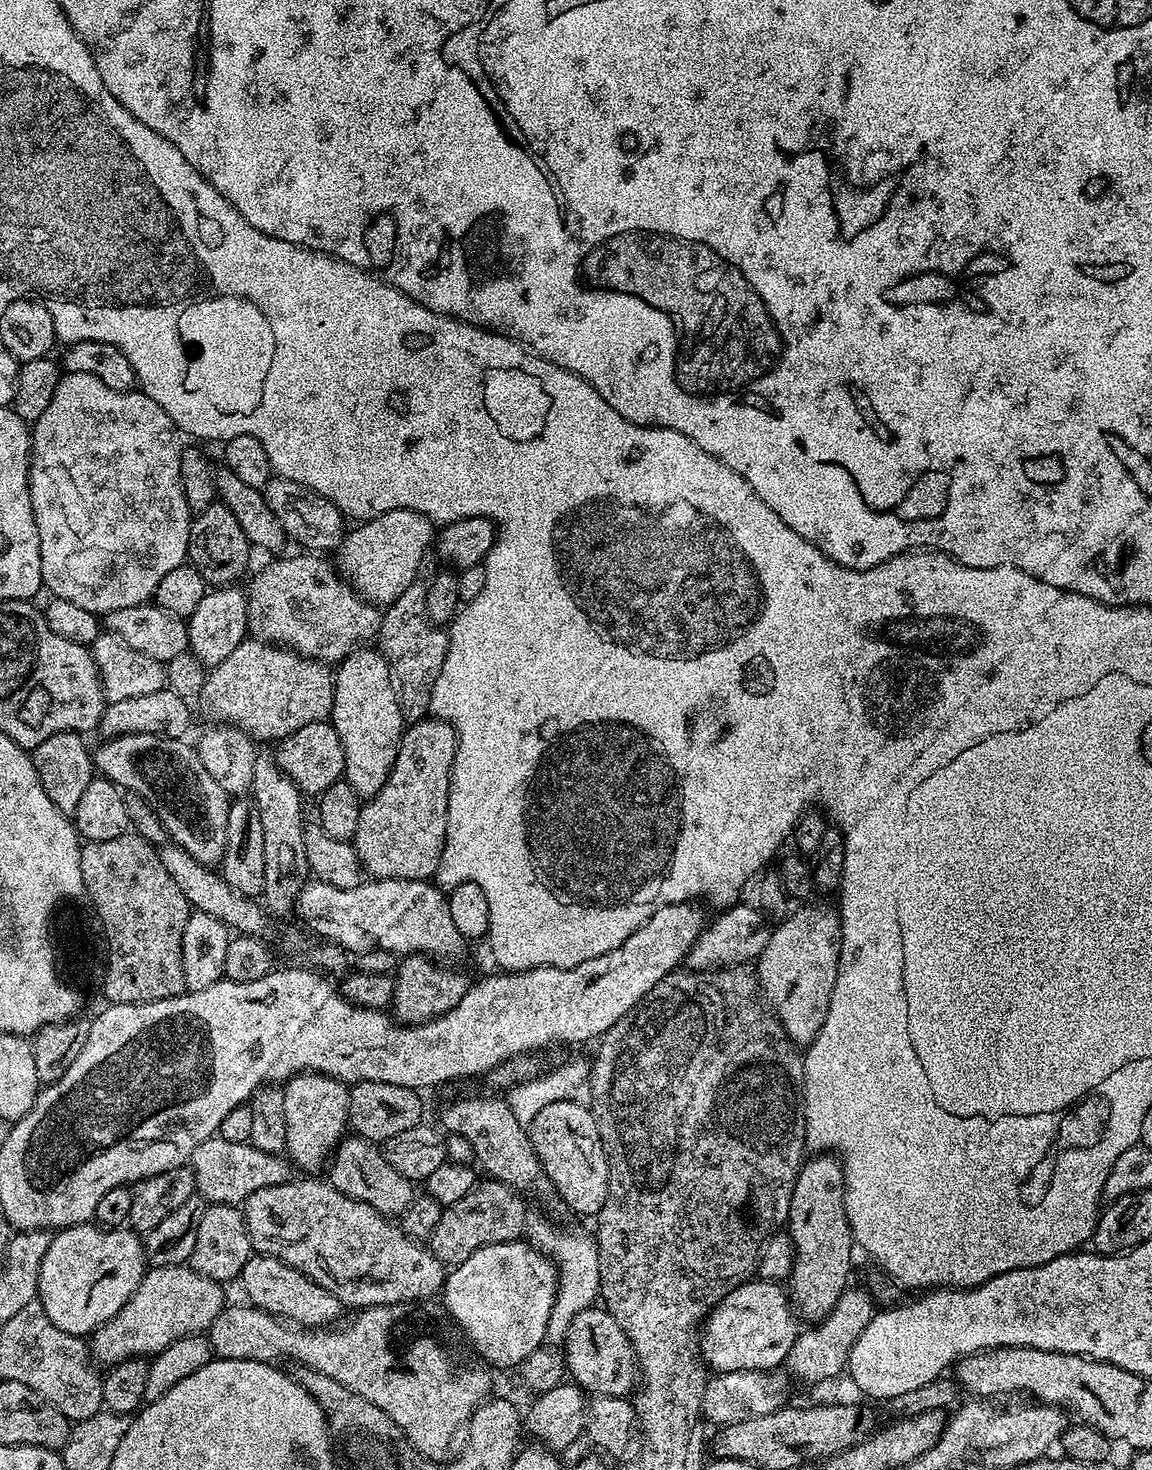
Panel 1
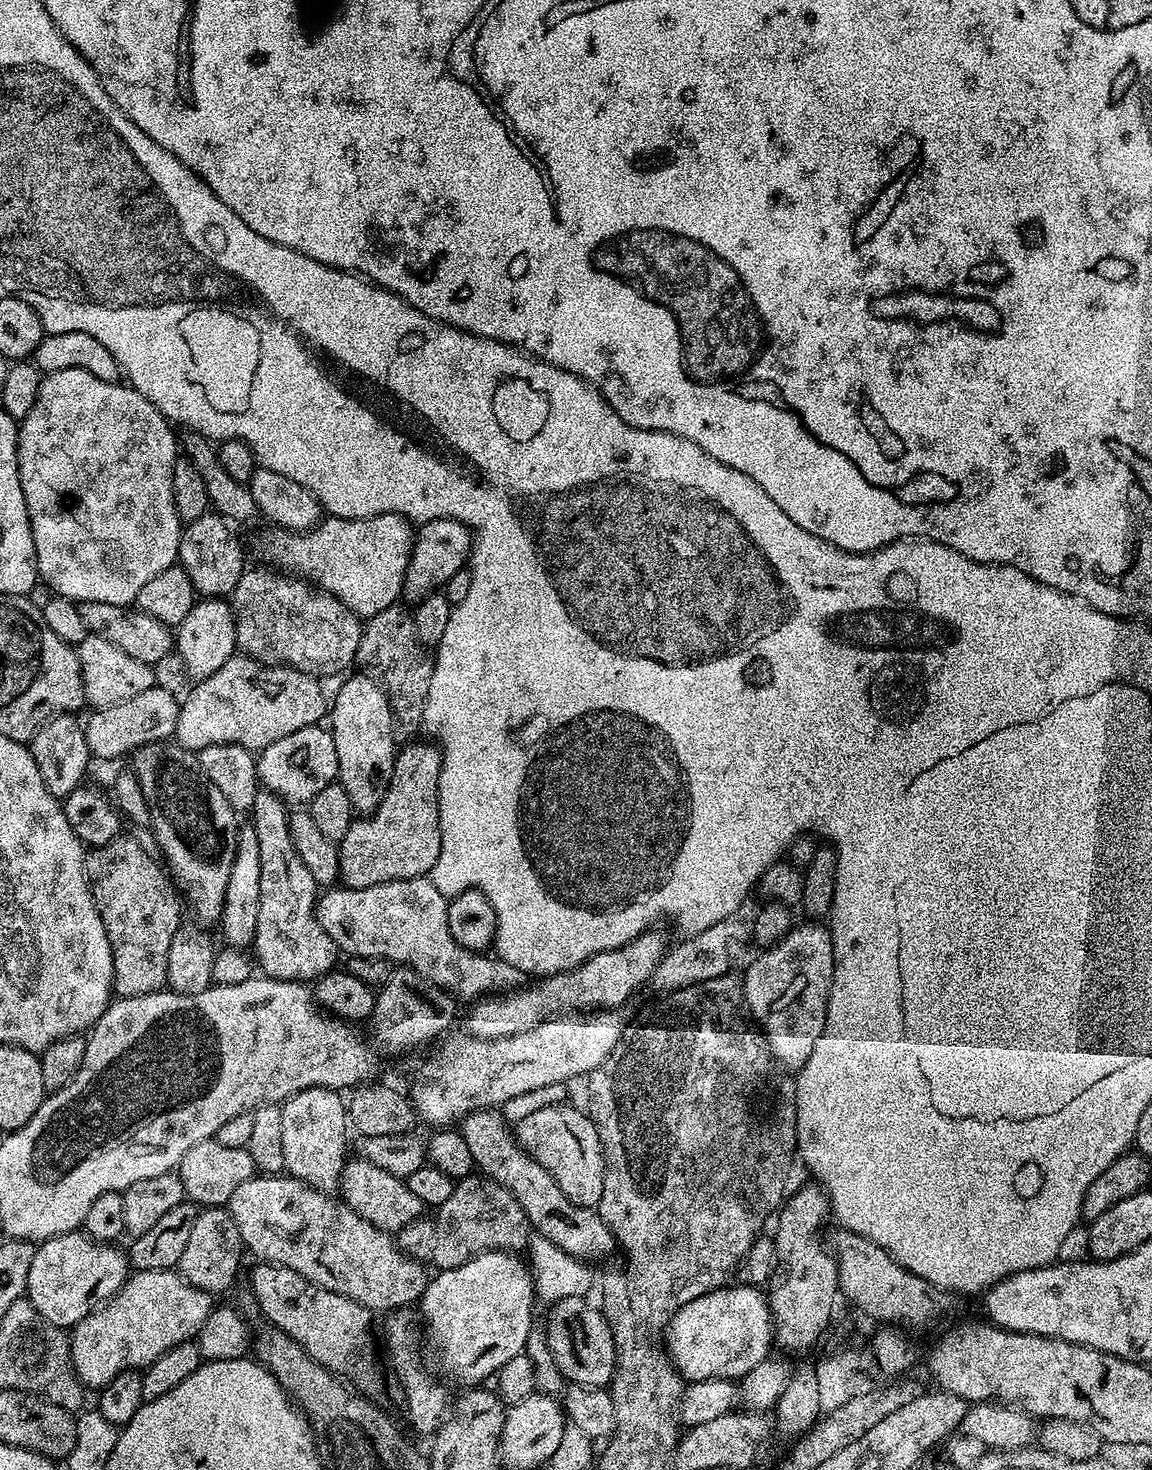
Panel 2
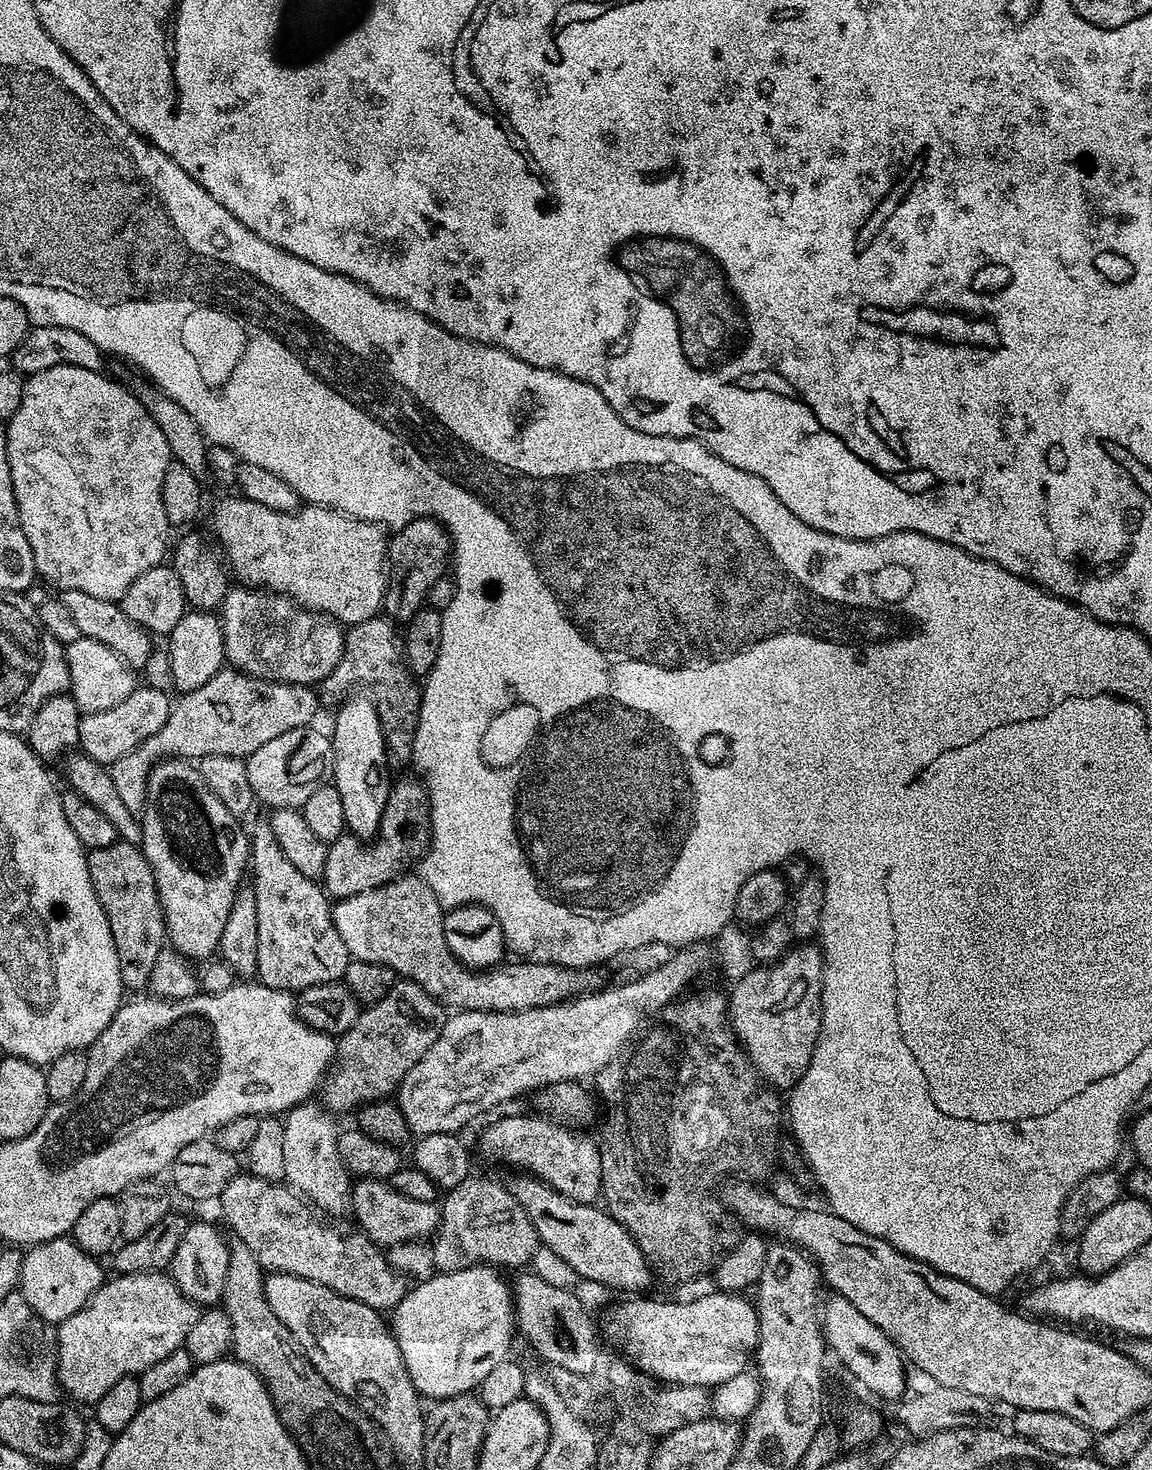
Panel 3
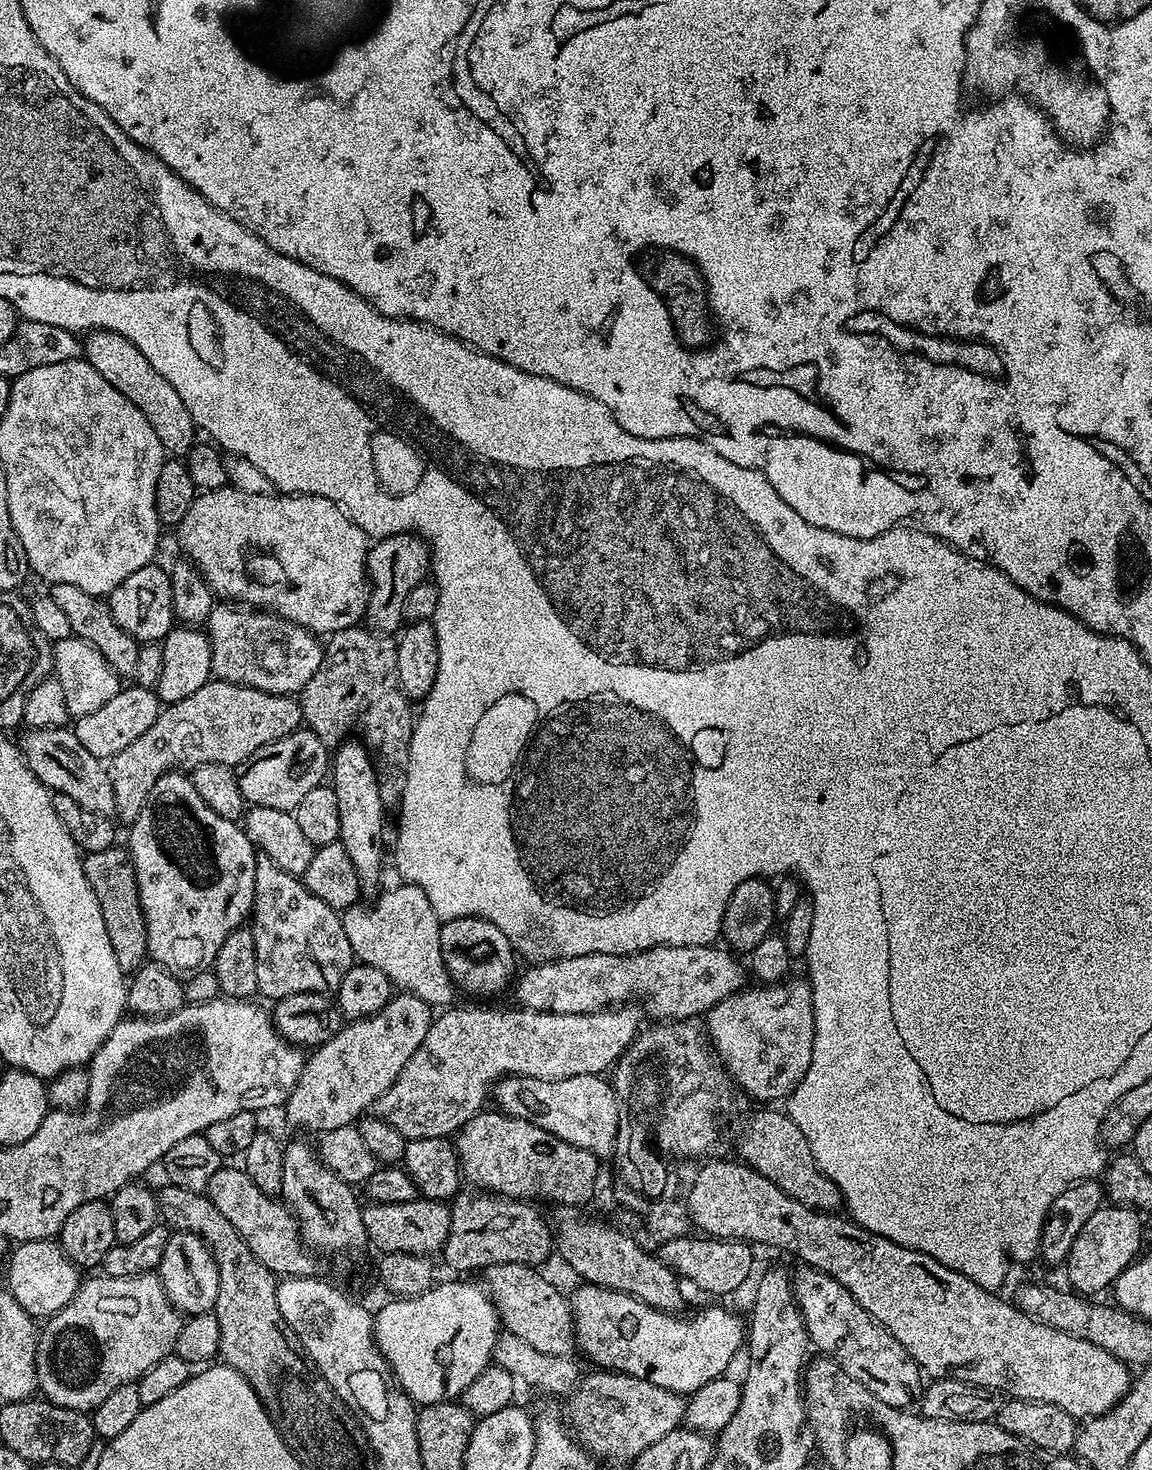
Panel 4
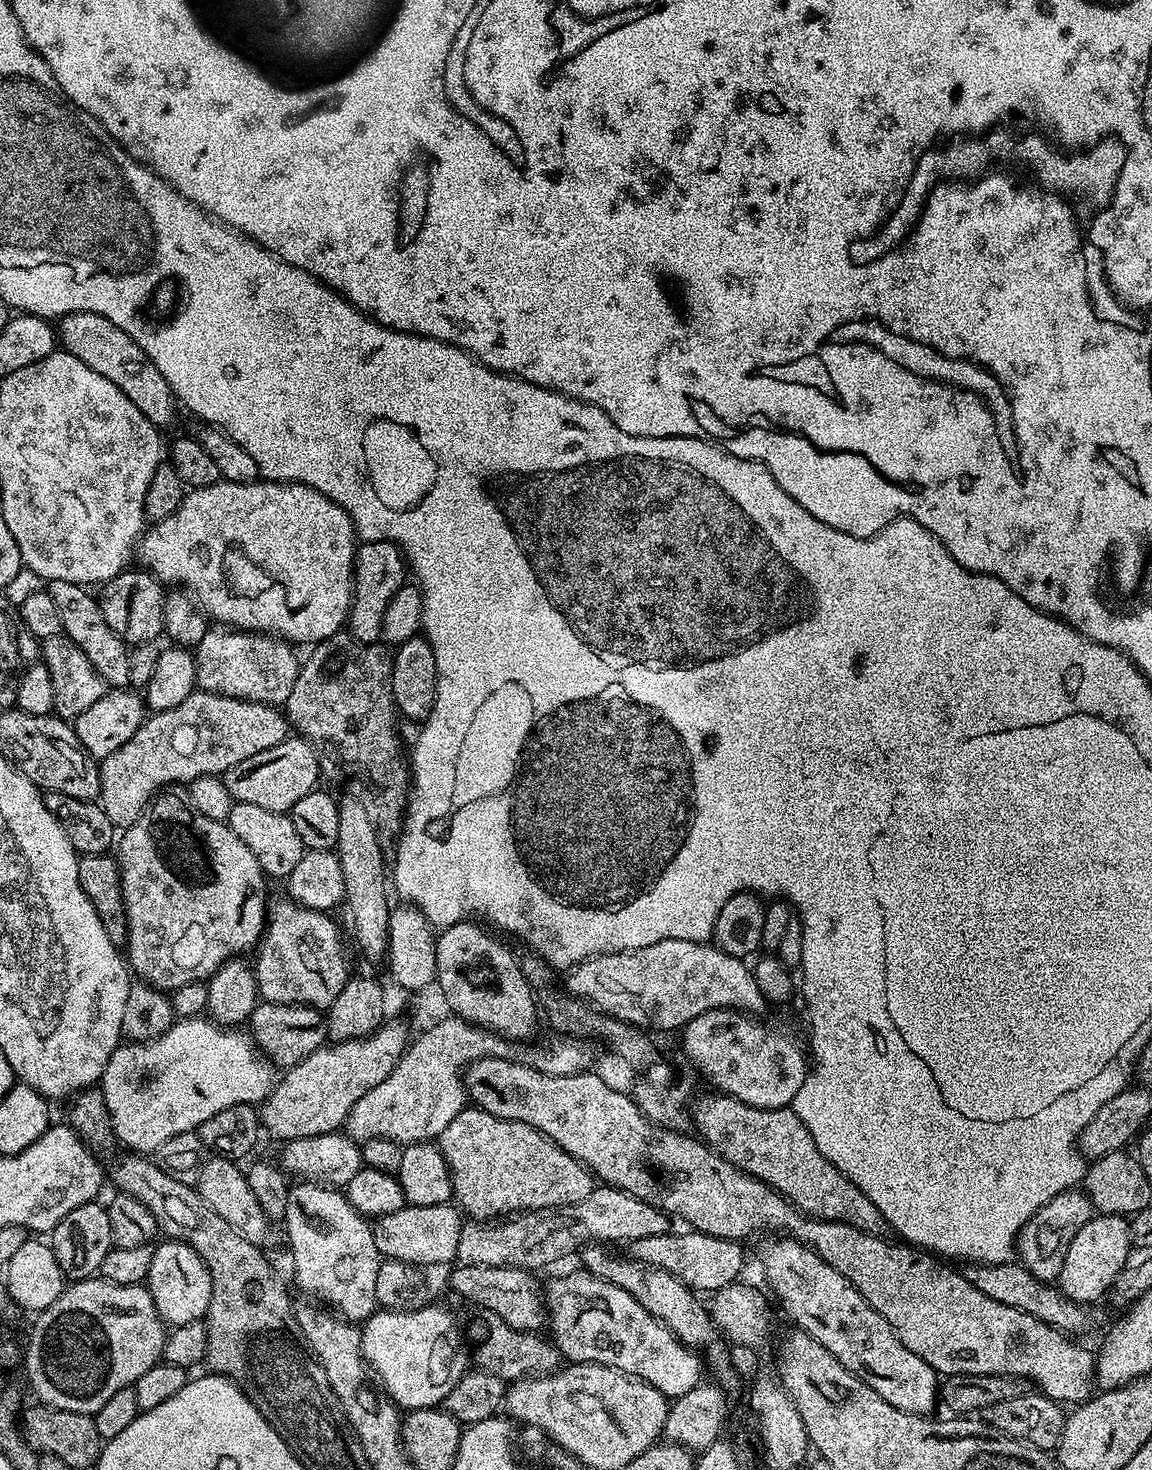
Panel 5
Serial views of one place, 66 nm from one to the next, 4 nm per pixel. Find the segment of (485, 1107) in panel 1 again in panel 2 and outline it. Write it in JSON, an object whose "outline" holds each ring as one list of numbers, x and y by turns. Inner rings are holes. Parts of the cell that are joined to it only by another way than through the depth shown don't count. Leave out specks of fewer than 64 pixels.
{"outline":[[483,1108,480,1112,472,1112,465,1120,460,1121,458,1130,462,1138,466,1138,470,1154,474,1154,476,1168,498,1182,498,1186,508,1188,510,1194,514,1194,535,1235,550,1238,554,1246,562,1246,566,1254,585,1262,604,1260,612,1251,617,1251,616,1238,599,1211,570,1202,570,1198,562,1194,558,1182,554,1182,549,1172,538,1166,538,1162,534,1162,531,1154,517,1142,513,1125,499,1111]]}

